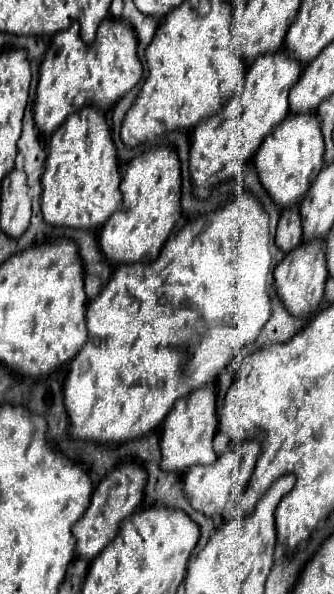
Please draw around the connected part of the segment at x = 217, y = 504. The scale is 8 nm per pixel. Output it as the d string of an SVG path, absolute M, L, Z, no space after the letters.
M253 438L239 446L229 446L223 454L219 454L215 464L211 464L211 466L191 466L183 474L183 494L187 496L187 500L191 502L191 506L197 512L201 512L209 518L219 518L221 512L225 510L231 490L233 488L243 490L247 486L247 480L251 478L259 452L261 452L261 444L259 444L259 440Z

